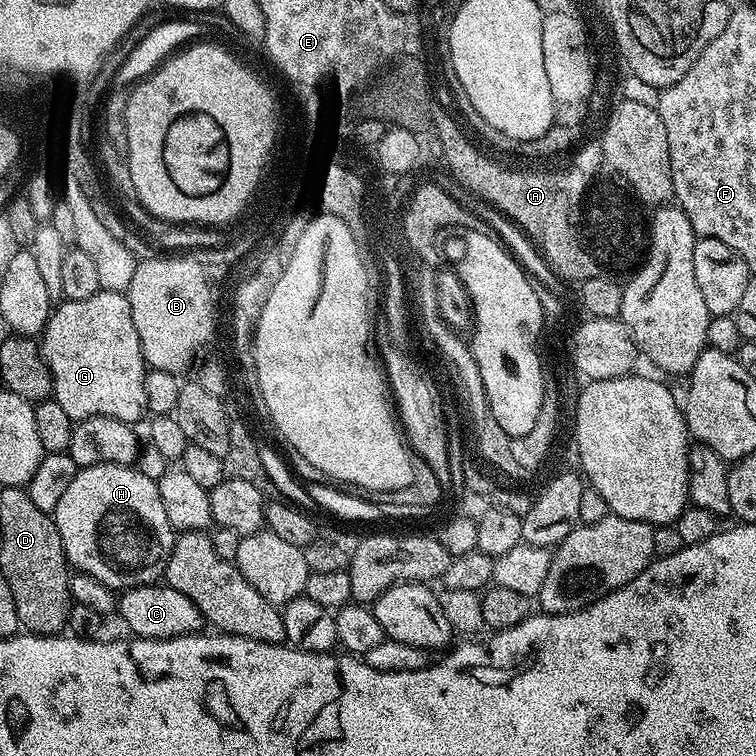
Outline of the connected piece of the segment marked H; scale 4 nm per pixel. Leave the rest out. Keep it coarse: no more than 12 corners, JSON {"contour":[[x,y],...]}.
{"contour":[[131,464],[79,469],[54,513],[69,565],[127,590],[177,533]]}

